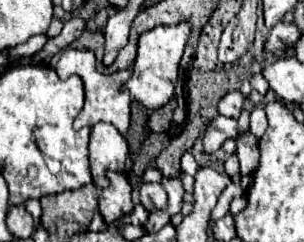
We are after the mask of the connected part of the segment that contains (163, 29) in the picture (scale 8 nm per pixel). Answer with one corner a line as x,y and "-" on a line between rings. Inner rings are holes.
186,23
168,25
168,27
160,25
160,27
154,27
154,29
140,35
138,55
136,55
136,61
132,67
132,77
128,79
128,83
124,87
130,91
132,99
138,101
142,107
146,107
150,111
160,109
174,95
174,81
178,75
178,63
182,59
188,35
190,35
190,27

